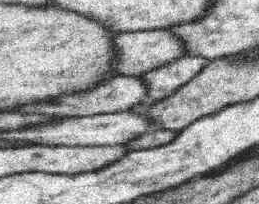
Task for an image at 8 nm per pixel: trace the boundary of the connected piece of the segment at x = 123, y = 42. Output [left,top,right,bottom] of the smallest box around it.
[115,30,185,76]

